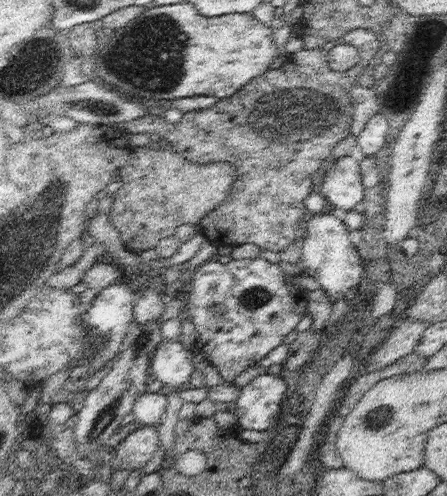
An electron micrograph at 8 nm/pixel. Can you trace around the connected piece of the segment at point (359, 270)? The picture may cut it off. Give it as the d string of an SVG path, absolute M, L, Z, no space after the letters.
M318 212L308 222L307 238L304 240L304 273L315 277L328 292L332 301L347 297L350 291L358 290L367 275L364 259L352 239L348 224L336 214Z

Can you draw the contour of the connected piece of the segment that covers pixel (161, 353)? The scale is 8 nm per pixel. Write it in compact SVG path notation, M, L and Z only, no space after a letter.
M170 341L163 343L157 352L152 369L154 377L173 389L187 388L190 380L194 380L194 373L198 373L194 364L195 348Z

